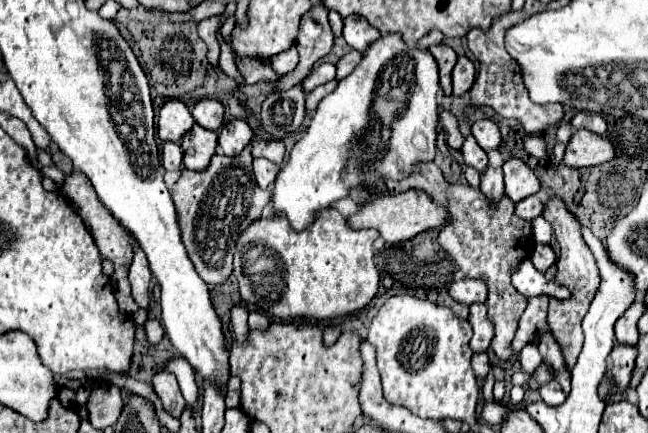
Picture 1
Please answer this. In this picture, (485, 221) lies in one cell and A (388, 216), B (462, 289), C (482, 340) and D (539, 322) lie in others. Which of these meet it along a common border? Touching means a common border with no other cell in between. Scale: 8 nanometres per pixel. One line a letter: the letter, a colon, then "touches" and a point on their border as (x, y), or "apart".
A: touches (431, 198)
B: touches (483, 282)
C: touches (491, 322)
D: touches (518, 326)

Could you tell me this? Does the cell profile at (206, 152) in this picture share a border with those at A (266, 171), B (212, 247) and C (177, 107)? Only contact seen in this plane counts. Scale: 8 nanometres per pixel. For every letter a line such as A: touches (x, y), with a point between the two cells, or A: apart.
A: apart
B: touches (202, 168)
C: touches (186, 132)

